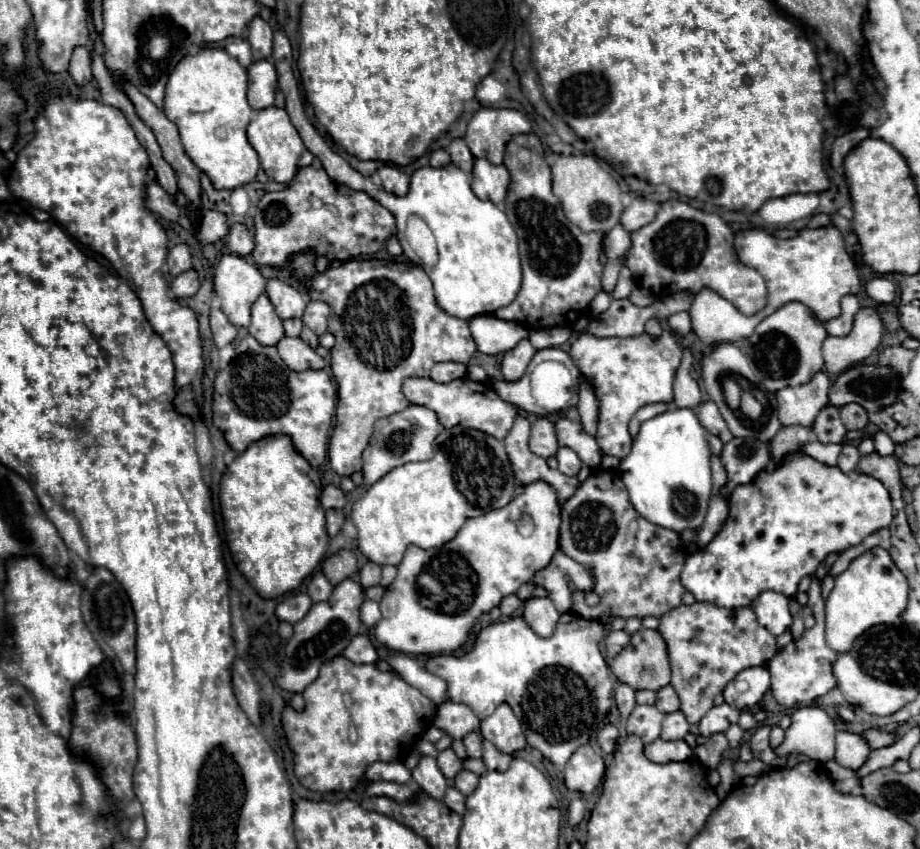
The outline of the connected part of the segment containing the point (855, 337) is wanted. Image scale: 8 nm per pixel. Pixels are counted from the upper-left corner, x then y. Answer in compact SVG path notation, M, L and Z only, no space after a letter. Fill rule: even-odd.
M861 308L855 316L851 334L837 338L827 336L823 342L825 368L829 374L841 374L849 366L863 362L881 344L883 322L875 308Z

